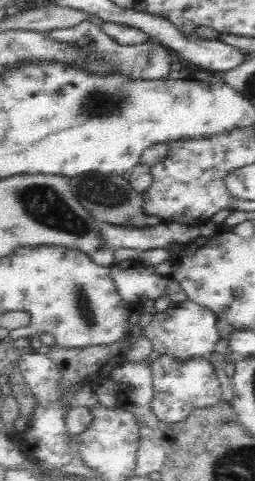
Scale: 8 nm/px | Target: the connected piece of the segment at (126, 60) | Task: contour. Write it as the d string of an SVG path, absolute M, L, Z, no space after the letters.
M93 19L83 20L78 24L70 25L68 28L49 30L45 35L54 42L59 42L74 50L81 50L81 56L83 56L81 65L70 63L70 61L58 63L61 63L66 68L83 70L90 76L112 76L112 74L118 74L132 80L162 80L170 72L172 54L166 47L162 47L158 43L148 43L148 41L129 45L118 44Z

